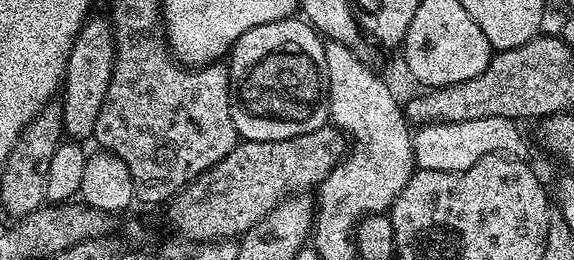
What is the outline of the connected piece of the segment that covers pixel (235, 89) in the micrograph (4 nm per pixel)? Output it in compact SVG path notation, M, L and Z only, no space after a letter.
M290 16L283 20L275 20L271 24L259 24L259 28L251 28L239 36L227 58L229 68L229 103L231 104L231 120L235 124L238 135L247 142L278 142L291 140L291 136L303 136L307 132L315 132L315 128L326 125L329 116L329 81L327 80L327 60L325 59L325 42L320 34L301 16Z

